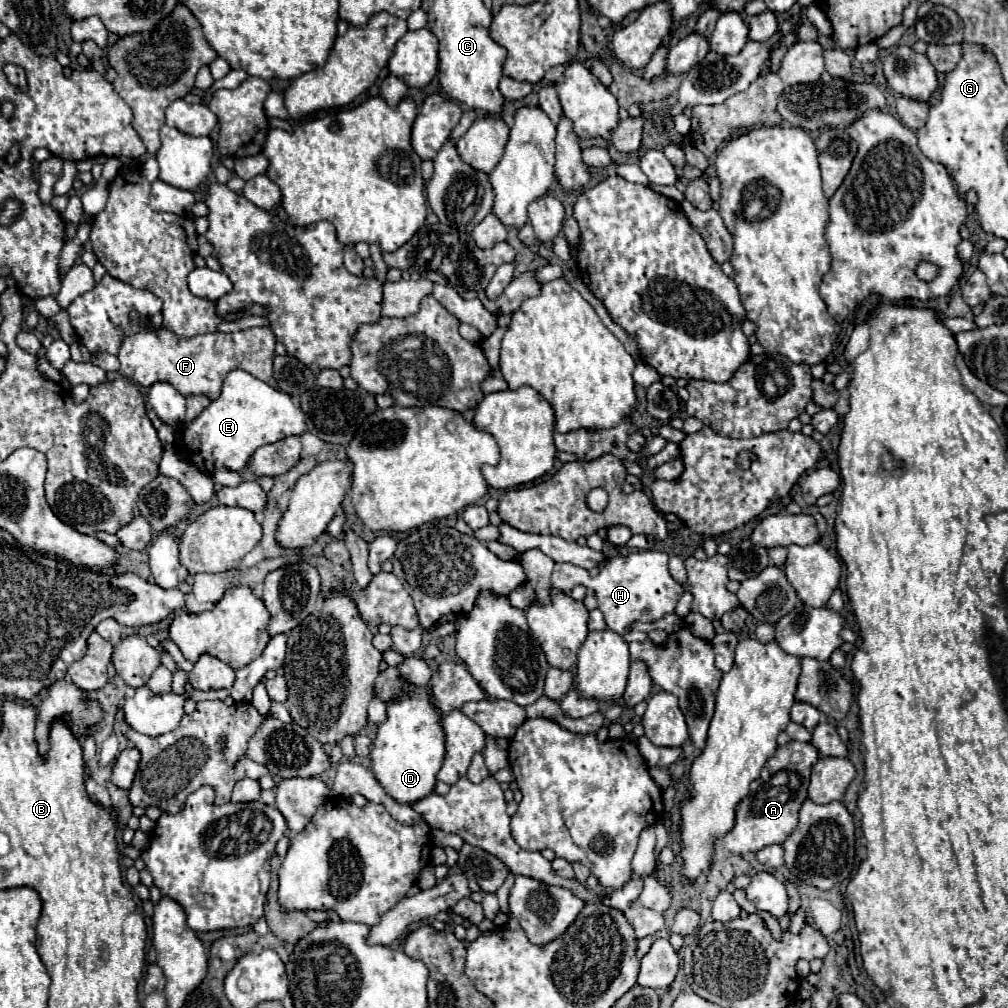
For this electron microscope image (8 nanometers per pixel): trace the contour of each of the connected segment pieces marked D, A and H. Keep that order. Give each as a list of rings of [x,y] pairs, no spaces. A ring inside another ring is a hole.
[[[410,685],[394,703],[388,703],[388,719],[378,725],[370,767],[380,787],[400,805],[412,805],[434,791],[436,773],[444,761],[444,733],[438,711],[428,699],[428,689]]]
[[[790,741],[788,745],[778,747],[774,757],[766,761],[766,769],[762,773],[764,777],[758,779],[754,785],[750,785],[750,795],[738,805],[736,825],[732,827],[730,833],[726,833],[720,839],[722,847],[736,855],[746,855],[746,853],[756,853],[766,845],[784,843],[784,839],[798,825],[798,811],[806,799],[810,771],[816,761],[818,761],[818,751],[810,743]],[[772,769],[776,769],[776,773],[772,773]]]
[[[638,551],[628,555],[618,555],[606,563],[606,567],[596,575],[590,577],[586,569],[570,565],[570,563],[556,563],[554,567],[554,585],[560,591],[570,591],[576,585],[584,585],[594,589],[598,599],[598,609],[604,613],[606,623],[616,633],[630,631],[634,621],[648,621],[654,623],[656,619],[674,611],[680,595],[684,593],[682,585],[672,579],[668,573],[668,555],[662,551]]]

